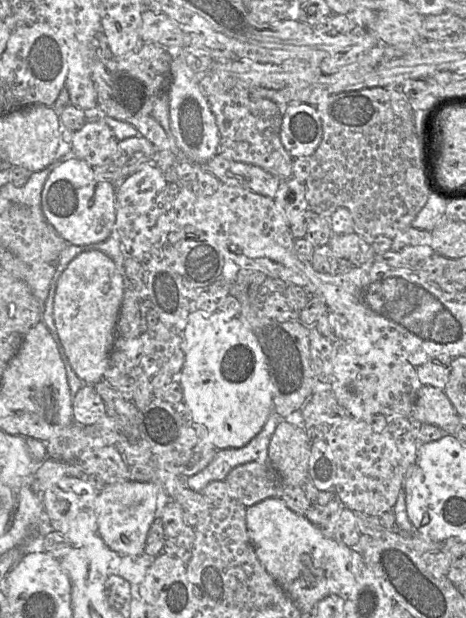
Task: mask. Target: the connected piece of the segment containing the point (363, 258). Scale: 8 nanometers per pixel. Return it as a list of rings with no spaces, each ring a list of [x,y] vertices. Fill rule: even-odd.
[[[357,233],[334,235],[328,244],[338,259],[346,258],[353,266],[361,266],[374,259],[371,244]]]

